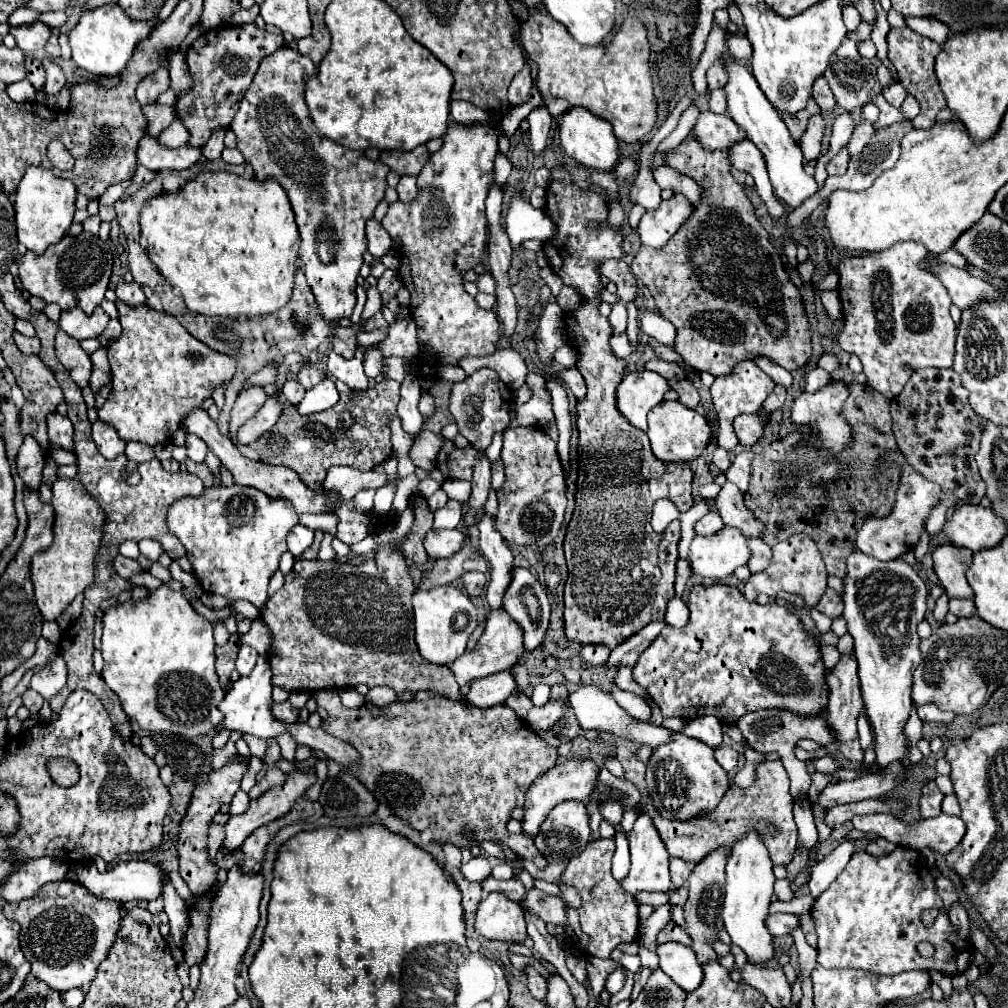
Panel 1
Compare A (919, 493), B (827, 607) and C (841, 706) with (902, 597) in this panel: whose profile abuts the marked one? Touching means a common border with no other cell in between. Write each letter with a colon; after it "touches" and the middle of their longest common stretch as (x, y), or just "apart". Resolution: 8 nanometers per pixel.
A: touches (877, 558)
B: touches (842, 605)
C: touches (859, 681)

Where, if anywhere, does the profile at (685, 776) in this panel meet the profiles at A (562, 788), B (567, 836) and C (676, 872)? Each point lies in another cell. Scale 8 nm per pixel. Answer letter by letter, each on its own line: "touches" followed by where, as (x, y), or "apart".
A: apart
B: apart
C: apart

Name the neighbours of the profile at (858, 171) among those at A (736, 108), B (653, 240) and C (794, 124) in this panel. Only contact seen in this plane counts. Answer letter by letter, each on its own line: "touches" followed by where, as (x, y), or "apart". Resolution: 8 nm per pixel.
A: touches (805, 201)
B: apart
C: apart

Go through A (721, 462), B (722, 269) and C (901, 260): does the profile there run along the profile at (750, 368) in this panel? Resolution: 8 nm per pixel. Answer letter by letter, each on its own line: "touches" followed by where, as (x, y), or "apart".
A: touches (726, 450)
B: touches (734, 365)
C: apart

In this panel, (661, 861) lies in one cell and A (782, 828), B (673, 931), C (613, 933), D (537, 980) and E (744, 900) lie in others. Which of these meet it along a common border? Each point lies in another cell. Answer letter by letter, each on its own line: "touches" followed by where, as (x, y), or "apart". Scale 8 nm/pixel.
A: touches (658, 832)
B: apart
C: touches (626, 890)
D: apart
E: apart

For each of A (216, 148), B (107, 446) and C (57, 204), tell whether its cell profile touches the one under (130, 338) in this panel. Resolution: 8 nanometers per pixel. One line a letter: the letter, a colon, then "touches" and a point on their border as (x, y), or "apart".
A: apart
B: touches (113, 428)
C: apart

